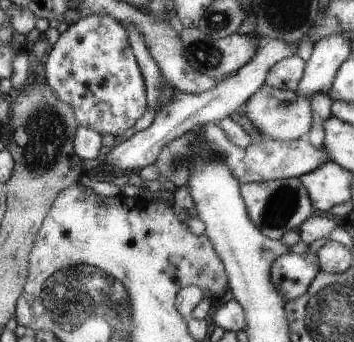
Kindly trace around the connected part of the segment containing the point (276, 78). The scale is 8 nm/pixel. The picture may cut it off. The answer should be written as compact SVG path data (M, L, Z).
M298 55L284 58L270 68L265 84L282 91L295 92L303 78L305 67L306 62Z

